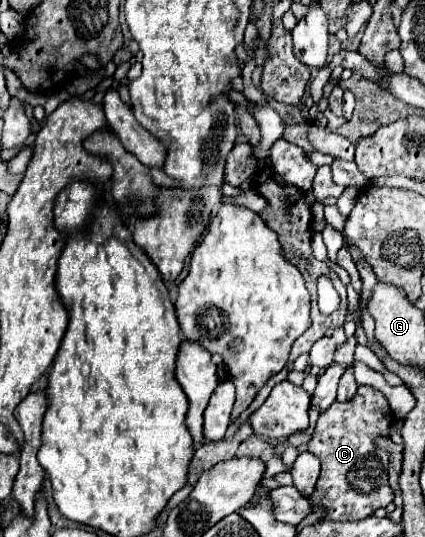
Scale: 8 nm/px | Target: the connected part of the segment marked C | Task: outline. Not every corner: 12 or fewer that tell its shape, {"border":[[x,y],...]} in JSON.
{"border":[[373,386],[319,416],[309,502],[361,520],[393,502],[393,410]]}

